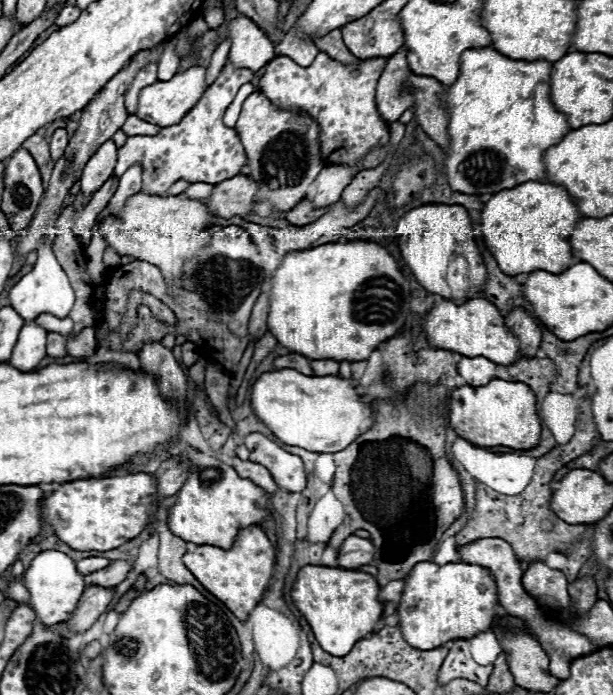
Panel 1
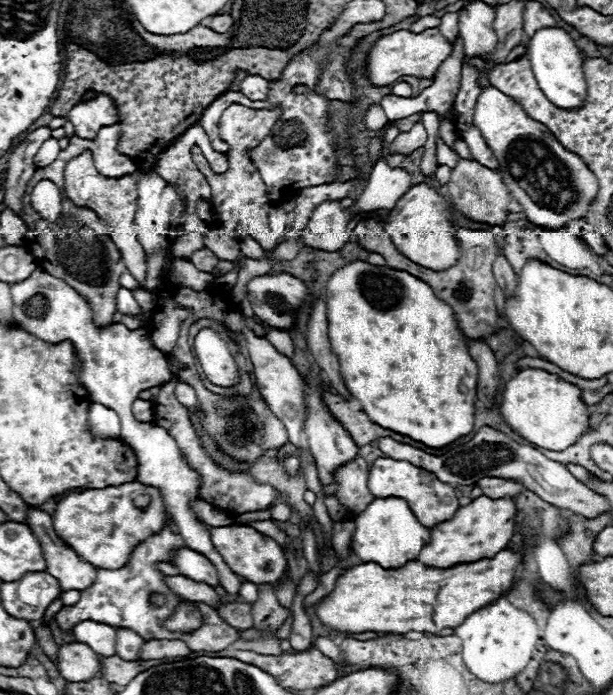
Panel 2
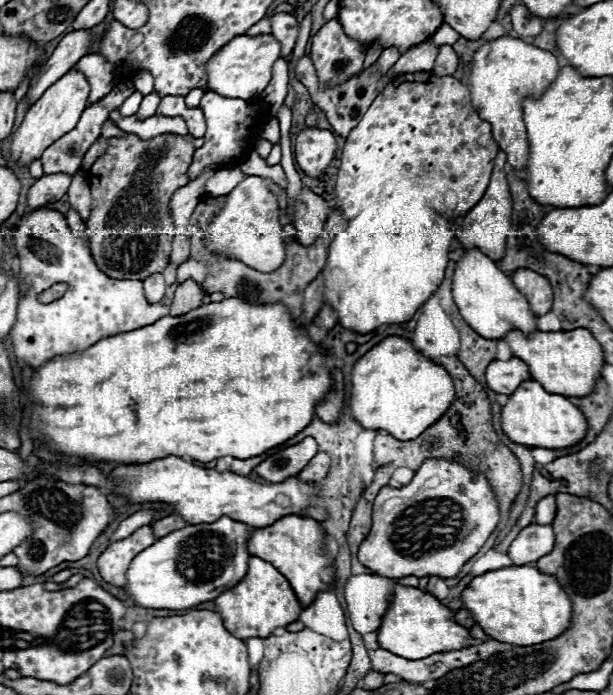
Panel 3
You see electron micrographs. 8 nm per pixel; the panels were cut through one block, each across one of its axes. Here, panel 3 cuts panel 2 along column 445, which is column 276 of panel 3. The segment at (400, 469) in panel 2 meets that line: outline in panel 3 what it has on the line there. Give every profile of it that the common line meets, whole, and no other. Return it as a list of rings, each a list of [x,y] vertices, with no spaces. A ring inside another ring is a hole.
[[[178,456],[156,458],[144,464],[120,464],[112,470],[112,478],[124,480],[124,484],[116,488],[116,494],[124,496],[128,502],[166,502],[190,524],[210,524],[228,516],[248,526],[264,528],[290,514],[302,516],[316,498],[316,482],[302,482],[298,476],[290,476],[278,484],[260,484],[228,470],[218,472],[214,468],[194,466],[194,462]]]

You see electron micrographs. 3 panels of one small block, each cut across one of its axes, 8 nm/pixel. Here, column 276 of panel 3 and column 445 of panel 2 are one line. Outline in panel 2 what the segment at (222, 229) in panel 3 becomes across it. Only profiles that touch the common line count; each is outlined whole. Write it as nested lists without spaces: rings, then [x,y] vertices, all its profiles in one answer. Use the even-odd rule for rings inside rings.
[[[416,184],[390,210],[384,230],[390,234],[390,240],[400,250],[400,254],[412,262],[418,262],[430,270],[446,270],[460,258],[460,246],[454,240],[450,216],[448,202],[434,190],[432,184]]]

